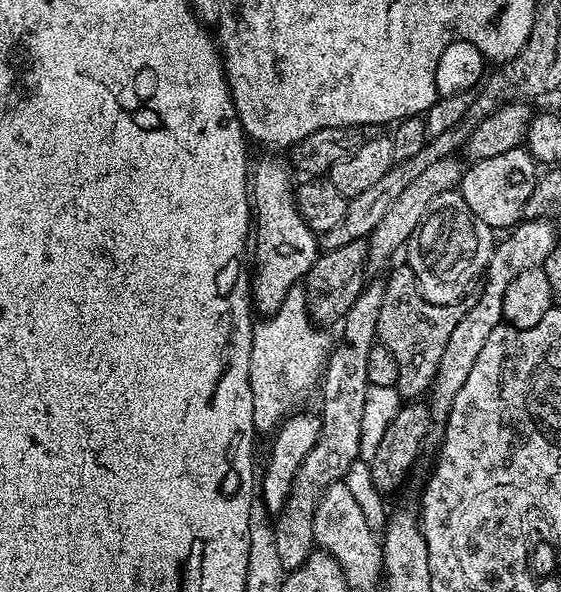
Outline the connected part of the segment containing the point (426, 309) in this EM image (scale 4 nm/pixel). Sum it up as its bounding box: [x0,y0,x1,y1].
[377,263,463,399]

